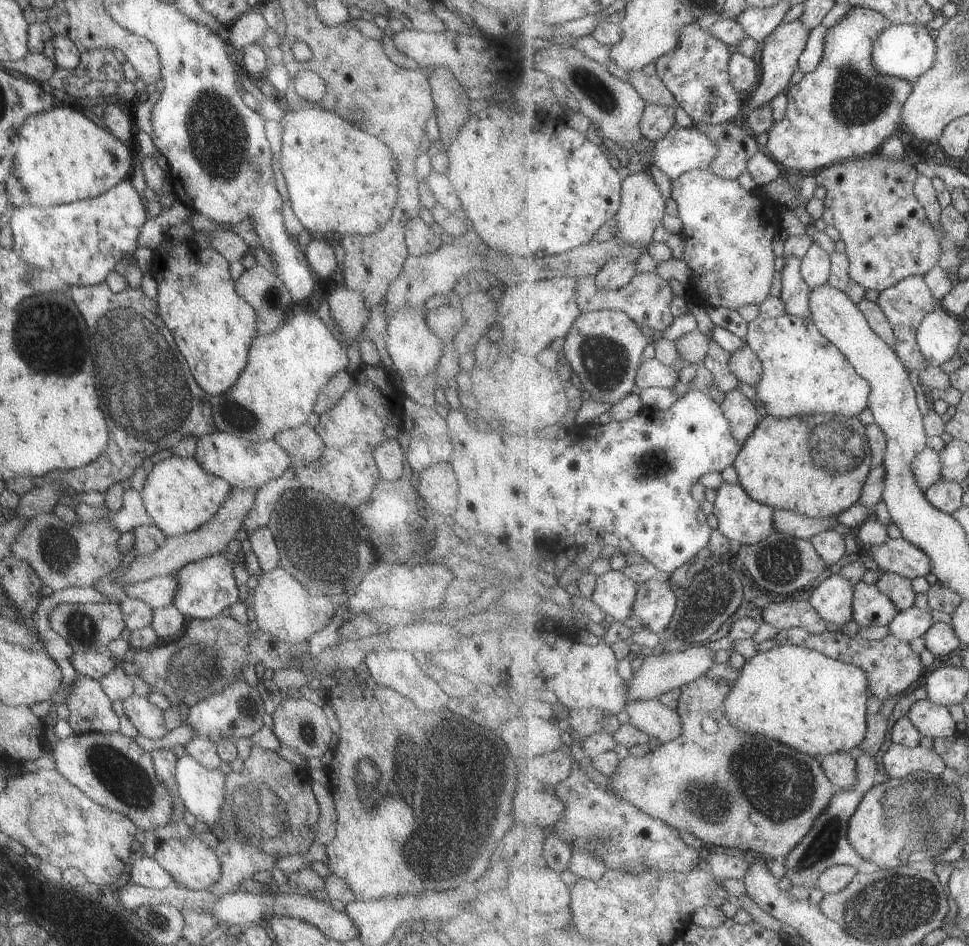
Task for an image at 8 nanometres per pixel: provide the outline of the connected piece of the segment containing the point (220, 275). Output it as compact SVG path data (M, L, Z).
M161 241L157 248L157 262L153 268L157 270L155 302L158 317L173 334L173 340L179 348L178 352L184 358L196 385L211 397L227 392L243 370L248 355L248 346L256 332L256 314L253 308L237 296L234 280L229 269L230 262L218 252L209 247L201 250L201 246L191 246L189 243L172 243Z

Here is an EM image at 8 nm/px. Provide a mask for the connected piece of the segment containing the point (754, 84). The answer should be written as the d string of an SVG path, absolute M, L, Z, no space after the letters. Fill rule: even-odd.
M734 52L730 61L730 77L738 91L754 93L760 87L762 77L759 62L741 52Z

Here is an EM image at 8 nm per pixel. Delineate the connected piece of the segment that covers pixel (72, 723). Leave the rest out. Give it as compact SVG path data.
M76 675L64 696L63 702L69 711L66 721L73 733L112 733L118 731L118 717L112 711L111 701L105 696L99 681Z

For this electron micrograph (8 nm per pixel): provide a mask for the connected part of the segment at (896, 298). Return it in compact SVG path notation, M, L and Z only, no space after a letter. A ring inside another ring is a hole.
M911 275L898 282L895 286L889 287L887 290L879 294L876 303L884 310L887 318L892 324L894 333L898 340L898 354L904 361L905 366L908 367L909 372L913 374L917 380L916 384L921 383L930 389L946 389L951 388L952 380L949 374L943 372L941 368L927 365L923 353L919 348L916 336L918 333L919 325L922 320L931 314L934 310L941 307L941 301L935 298L933 291L925 282L925 275Z

